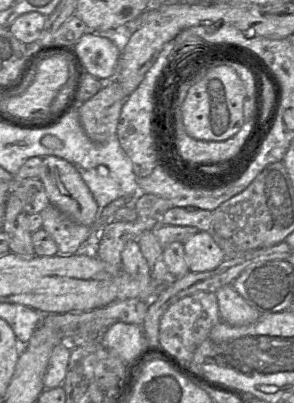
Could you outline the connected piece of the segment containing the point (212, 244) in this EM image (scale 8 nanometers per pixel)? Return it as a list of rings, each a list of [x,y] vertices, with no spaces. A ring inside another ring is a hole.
[[[198,231],[183,245],[190,272],[215,269],[226,258],[211,232]]]

